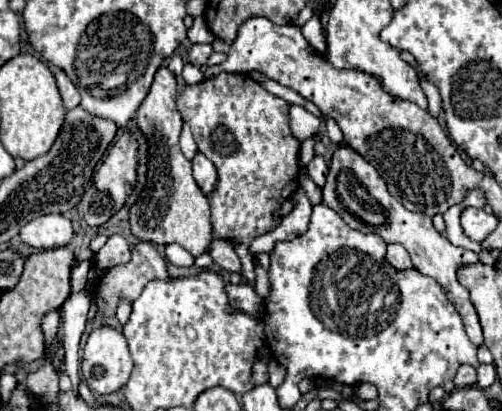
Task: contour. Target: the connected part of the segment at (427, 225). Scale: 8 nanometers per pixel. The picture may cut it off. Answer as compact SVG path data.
M347 145L337 147L335 153L333 153L327 183L323 187L323 203L327 207L331 207L349 227L353 227L353 229L357 229L361 233L379 233L379 237L385 243L401 243L409 251L413 267L417 271L421 271L423 275L433 277L441 285L441 289L445 291L447 299L459 311L471 343L473 345L483 343L477 311L475 311L475 307L473 307L473 303L469 299L467 289L457 279L457 271L461 267L479 262L477 253L451 245L449 239L445 239L443 235L437 233L437 229L433 227L431 219L425 213L407 211L395 197L389 195L381 175L357 151L353 151Z

